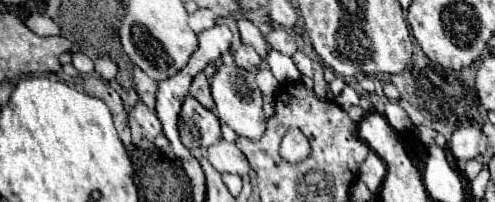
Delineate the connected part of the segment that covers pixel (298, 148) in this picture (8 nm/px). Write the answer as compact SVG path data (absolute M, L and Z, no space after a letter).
M298 129L286 131L282 145L280 145L280 155L290 163L298 163L306 159L308 153L310 153L310 145L308 145L308 139L302 135L302 131Z

